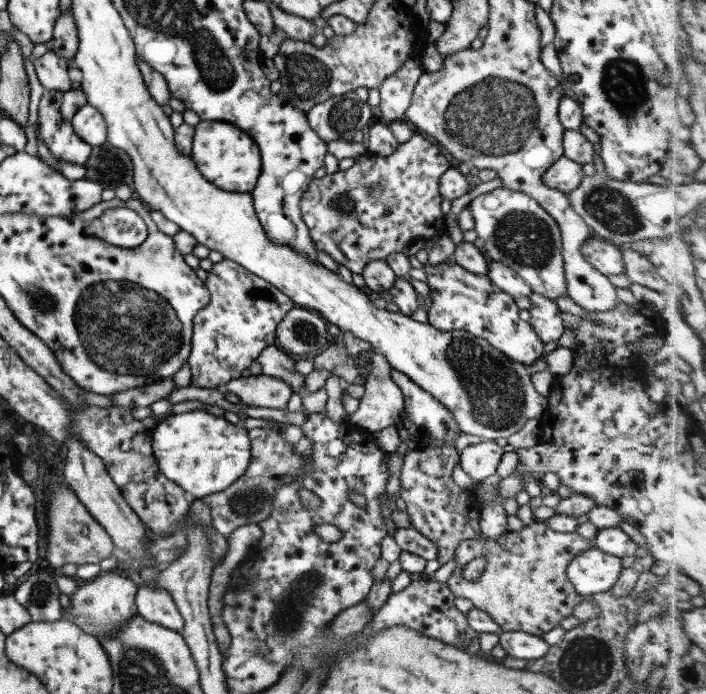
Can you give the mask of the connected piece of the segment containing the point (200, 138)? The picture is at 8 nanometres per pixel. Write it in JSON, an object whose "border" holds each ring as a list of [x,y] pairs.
{"border":[[[200,121],[194,127],[190,156],[207,182],[230,192],[251,193],[262,173],[262,156],[258,144],[252,136],[230,123]]]}

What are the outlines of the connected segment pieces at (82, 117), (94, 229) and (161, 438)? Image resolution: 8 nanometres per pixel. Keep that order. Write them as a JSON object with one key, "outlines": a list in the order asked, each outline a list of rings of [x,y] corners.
{"outlines":[[[[86,104],[76,111],[71,122],[74,132],[91,146],[100,146],[107,141],[108,128],[98,109]]],[[[111,208],[86,226],[86,234],[97,236],[114,246],[136,248],[146,240],[148,231],[144,219],[130,208]]],[[[204,409],[169,415],[166,420],[161,418],[152,435],[152,452],[158,462],[160,472],[166,478],[175,481],[191,498],[196,499],[226,490],[226,487],[243,476],[252,457],[247,429],[241,424],[226,421],[224,417],[212,415]]]]}

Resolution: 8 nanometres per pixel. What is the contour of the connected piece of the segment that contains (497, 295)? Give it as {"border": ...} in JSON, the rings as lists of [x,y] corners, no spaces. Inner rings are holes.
{"border":[[[442,262],[436,266],[426,264],[419,273],[429,286],[430,296],[425,301],[426,312],[428,313],[428,323],[434,328],[442,330],[442,332],[450,332],[450,330],[466,331],[478,338],[487,340],[494,348],[500,350],[508,356],[508,358],[520,362],[525,365],[532,365],[544,350],[544,342],[538,338],[538,334],[534,332],[529,322],[520,320],[517,304],[510,294],[504,292],[499,286],[496,286],[489,276],[486,274],[472,274],[468,270],[464,270],[462,266],[458,266],[456,262],[452,265]]]}

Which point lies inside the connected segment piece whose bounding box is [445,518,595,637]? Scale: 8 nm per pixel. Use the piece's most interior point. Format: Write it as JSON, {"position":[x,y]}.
{"position":[525,588]}

